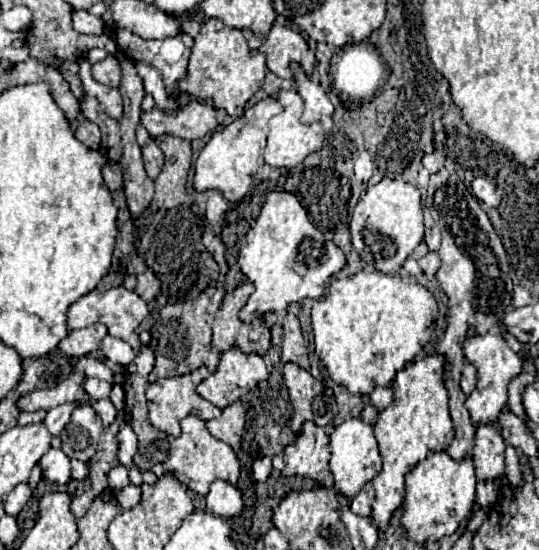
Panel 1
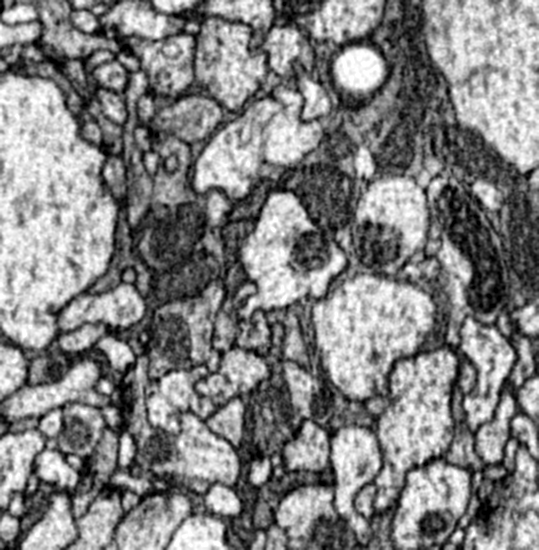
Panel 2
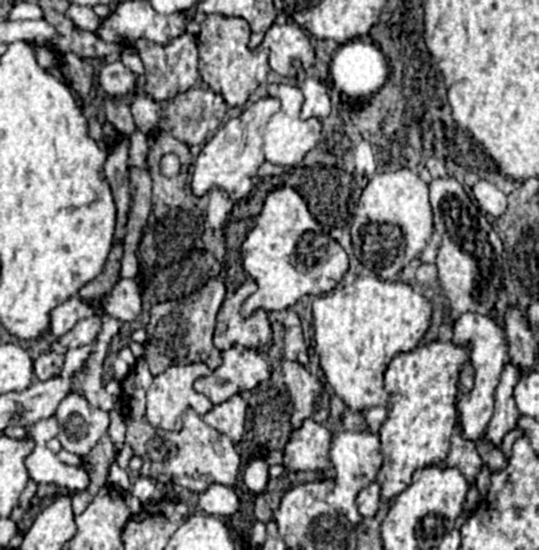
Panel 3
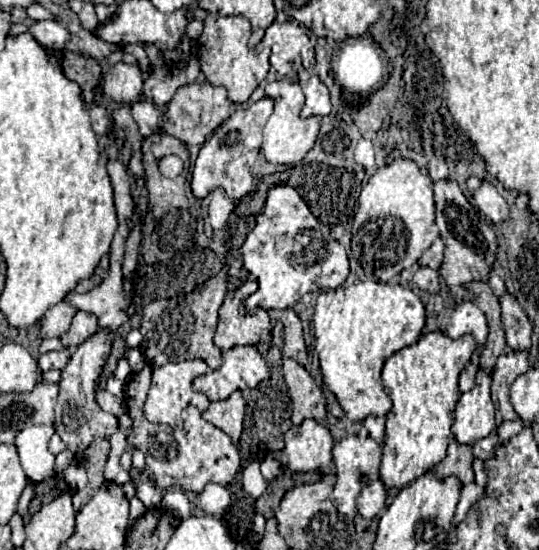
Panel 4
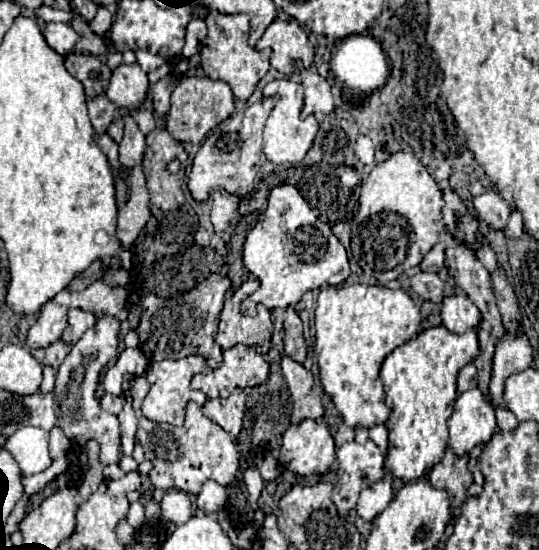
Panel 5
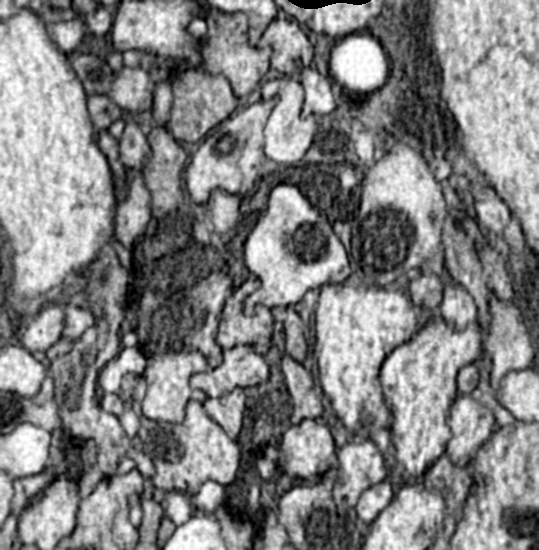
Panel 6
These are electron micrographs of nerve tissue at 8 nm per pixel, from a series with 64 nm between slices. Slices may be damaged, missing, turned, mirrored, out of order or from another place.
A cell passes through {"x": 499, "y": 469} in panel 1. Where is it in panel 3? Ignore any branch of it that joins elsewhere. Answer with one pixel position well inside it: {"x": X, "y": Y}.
{"x": 506, "y": 414}

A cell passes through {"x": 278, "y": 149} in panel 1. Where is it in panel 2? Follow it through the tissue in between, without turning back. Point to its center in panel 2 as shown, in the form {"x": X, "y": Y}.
{"x": 288, "y": 140}

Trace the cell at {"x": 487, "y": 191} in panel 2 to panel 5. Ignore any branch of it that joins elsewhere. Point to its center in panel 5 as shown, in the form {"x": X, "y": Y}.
{"x": 491, "y": 207}

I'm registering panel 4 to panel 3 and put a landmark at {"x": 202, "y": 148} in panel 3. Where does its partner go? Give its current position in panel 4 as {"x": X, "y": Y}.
{"x": 202, "y": 148}

